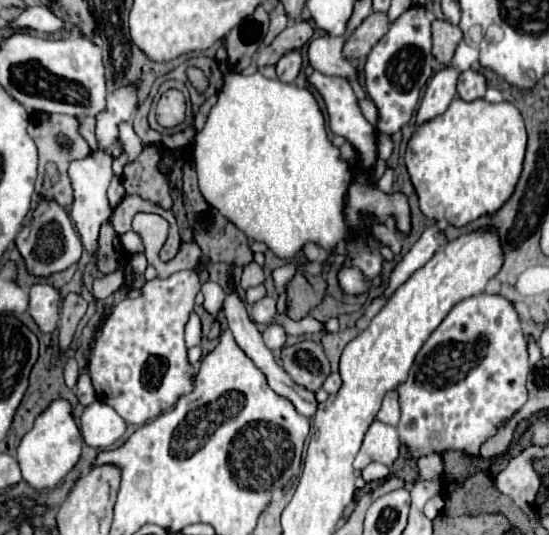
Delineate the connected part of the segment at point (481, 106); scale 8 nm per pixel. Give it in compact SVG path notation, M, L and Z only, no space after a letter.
M455 98L437 118L421 124L407 144L405 164L419 196L421 212L431 220L447 220L455 228L485 214L495 214L513 194L525 158L527 132L511 102L465 102Z

